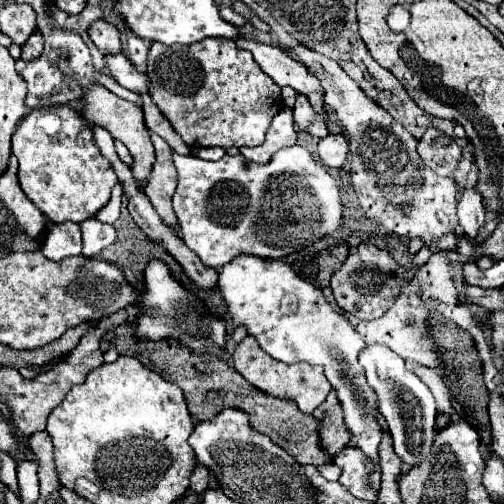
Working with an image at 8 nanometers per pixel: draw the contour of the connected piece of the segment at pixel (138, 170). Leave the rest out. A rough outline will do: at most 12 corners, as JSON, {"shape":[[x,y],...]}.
{"shape":[[95,83],[81,115],[101,125],[133,155],[139,187],[155,149],[143,109]]}

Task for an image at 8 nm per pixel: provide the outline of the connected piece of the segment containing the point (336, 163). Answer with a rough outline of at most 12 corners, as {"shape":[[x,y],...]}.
{"shape":[[327,135],[317,153],[327,167],[341,167],[347,159],[347,139]]}

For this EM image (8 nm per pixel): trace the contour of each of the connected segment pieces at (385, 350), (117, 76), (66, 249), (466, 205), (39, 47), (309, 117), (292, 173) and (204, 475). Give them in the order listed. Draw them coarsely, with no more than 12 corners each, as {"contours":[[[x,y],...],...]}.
{"contours":[[[381,343],[359,353],[395,453],[425,461],[437,433],[429,387]],[[107,55],[113,79],[139,95],[149,91],[149,75],[125,55]],[[77,223],[51,225],[43,249],[51,261],[81,255]],[[465,189],[457,215],[463,231],[475,237],[485,223],[483,195]],[[35,31],[23,45],[21,57],[35,61],[43,53],[43,35]],[[297,95],[293,117],[301,131],[321,117],[305,95]],[[305,147],[269,163],[173,151],[173,209],[203,265],[279,259],[341,225]],[[195,465],[191,491],[203,493],[209,485],[209,469]]]}

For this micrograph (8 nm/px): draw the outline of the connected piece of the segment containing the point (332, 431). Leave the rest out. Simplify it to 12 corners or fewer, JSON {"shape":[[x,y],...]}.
{"shape":[[335,389],[313,411],[329,455],[349,443]]}

